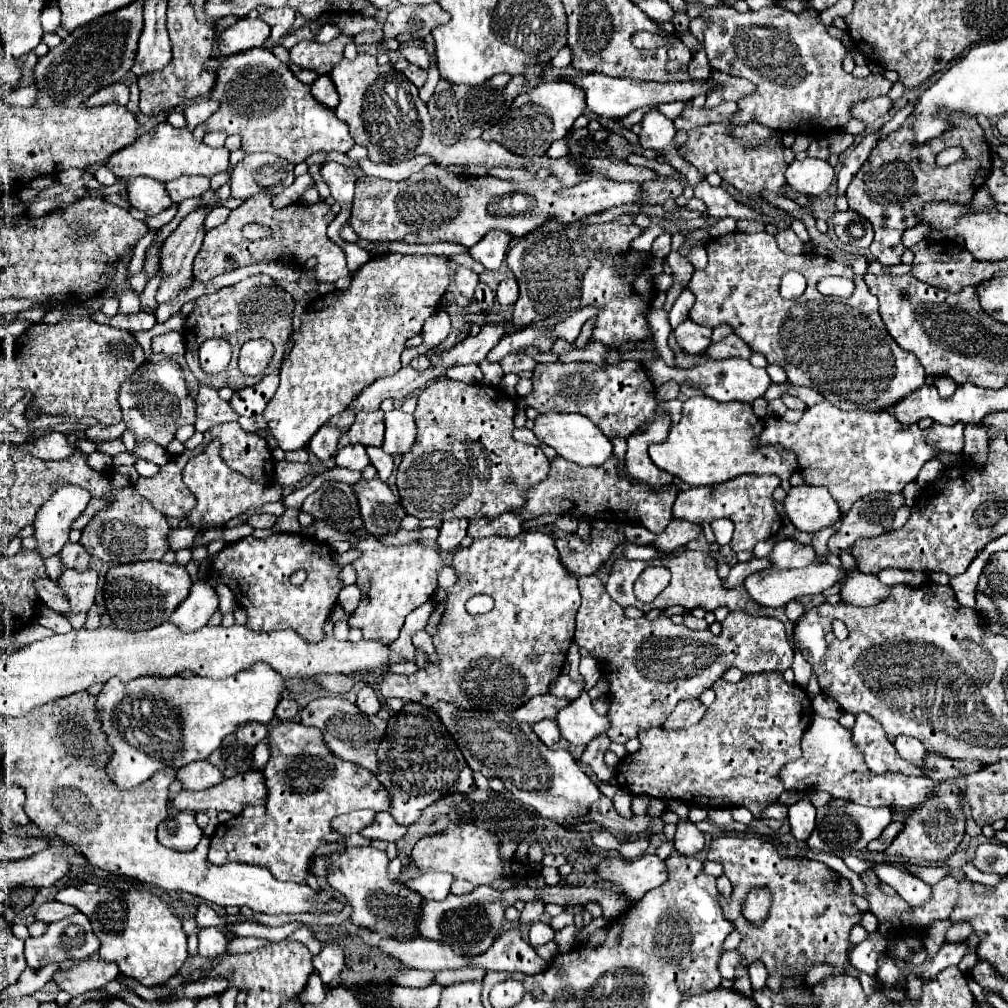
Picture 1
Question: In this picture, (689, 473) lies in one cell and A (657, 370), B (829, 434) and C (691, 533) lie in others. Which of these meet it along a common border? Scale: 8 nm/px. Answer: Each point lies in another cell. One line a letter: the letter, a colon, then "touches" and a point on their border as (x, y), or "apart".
A: touches (724, 402)
B: touches (778, 445)
C: apart

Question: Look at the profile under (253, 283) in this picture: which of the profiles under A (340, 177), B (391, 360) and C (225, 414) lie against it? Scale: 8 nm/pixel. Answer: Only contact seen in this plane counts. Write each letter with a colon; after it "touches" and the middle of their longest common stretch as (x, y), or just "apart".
A: apart
B: touches (282, 363)
C: touches (209, 386)

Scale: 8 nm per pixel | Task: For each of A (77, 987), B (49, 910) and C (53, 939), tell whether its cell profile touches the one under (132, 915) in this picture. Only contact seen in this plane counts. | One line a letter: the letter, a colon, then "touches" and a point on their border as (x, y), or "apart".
A: touches (112, 962)
B: touches (65, 903)
C: touches (92, 927)

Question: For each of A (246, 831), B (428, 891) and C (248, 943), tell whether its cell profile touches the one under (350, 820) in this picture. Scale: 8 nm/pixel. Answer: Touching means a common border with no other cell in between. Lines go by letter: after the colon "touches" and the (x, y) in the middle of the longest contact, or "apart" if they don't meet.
A: touches (348, 812)
B: apart
C: apart

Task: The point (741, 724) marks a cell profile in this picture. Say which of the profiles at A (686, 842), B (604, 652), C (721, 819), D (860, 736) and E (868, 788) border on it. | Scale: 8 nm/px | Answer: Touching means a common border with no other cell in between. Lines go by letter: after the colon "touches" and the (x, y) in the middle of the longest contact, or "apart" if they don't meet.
A: touches (679, 801)
B: touches (764, 672)
C: touches (719, 808)
D: apart
E: touches (795, 759)

